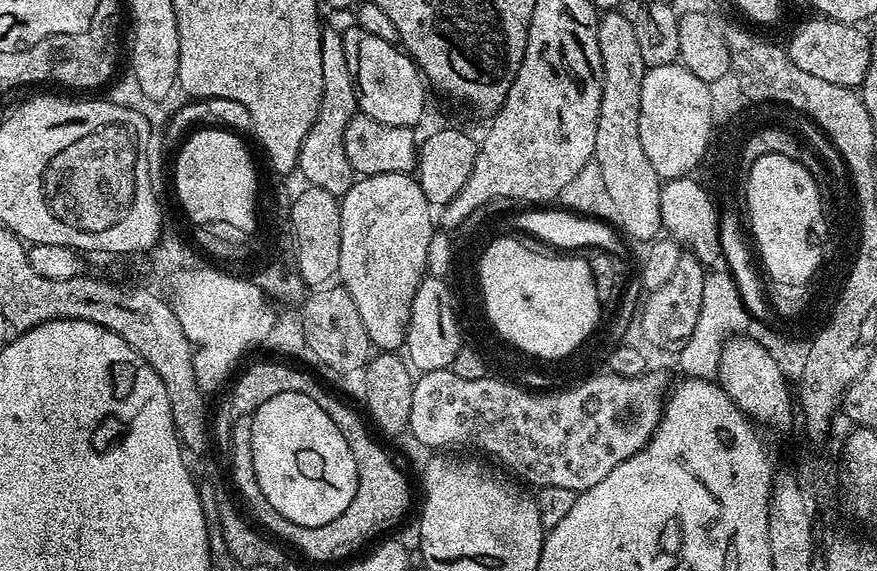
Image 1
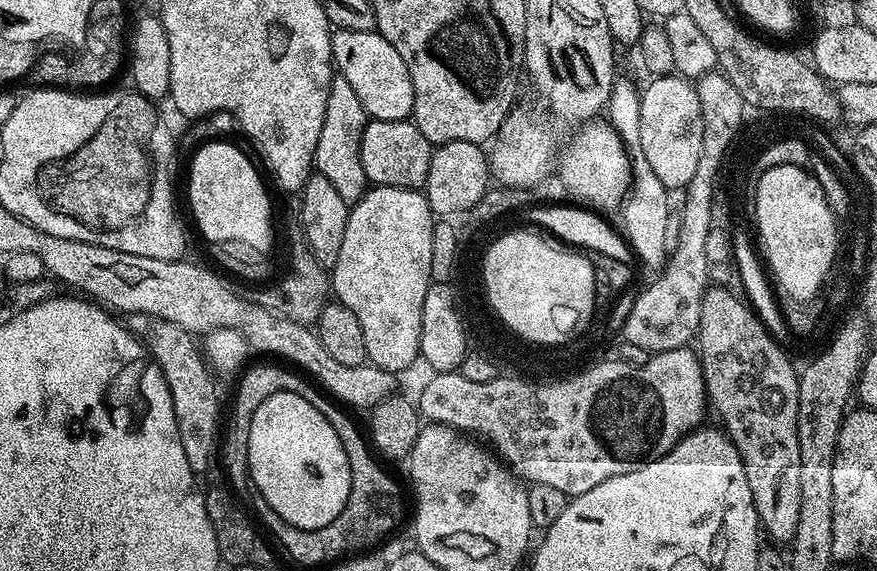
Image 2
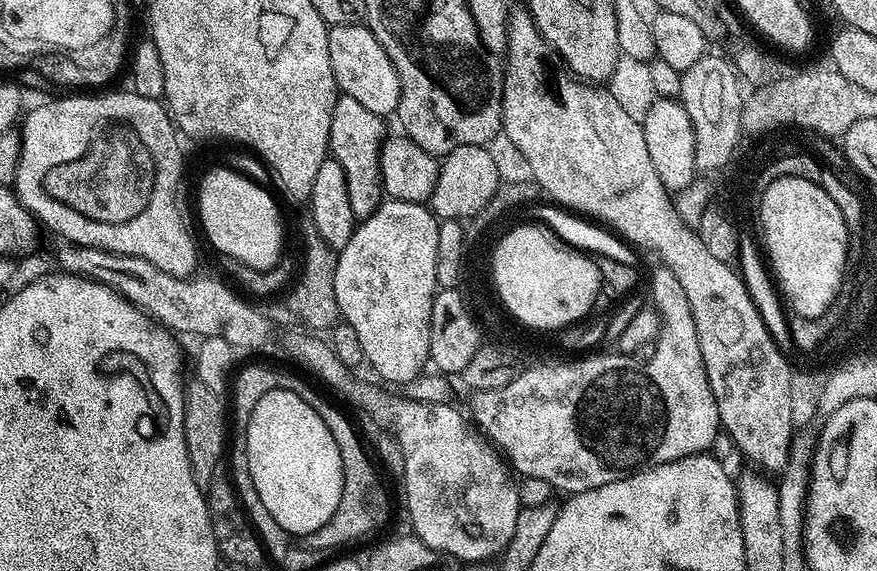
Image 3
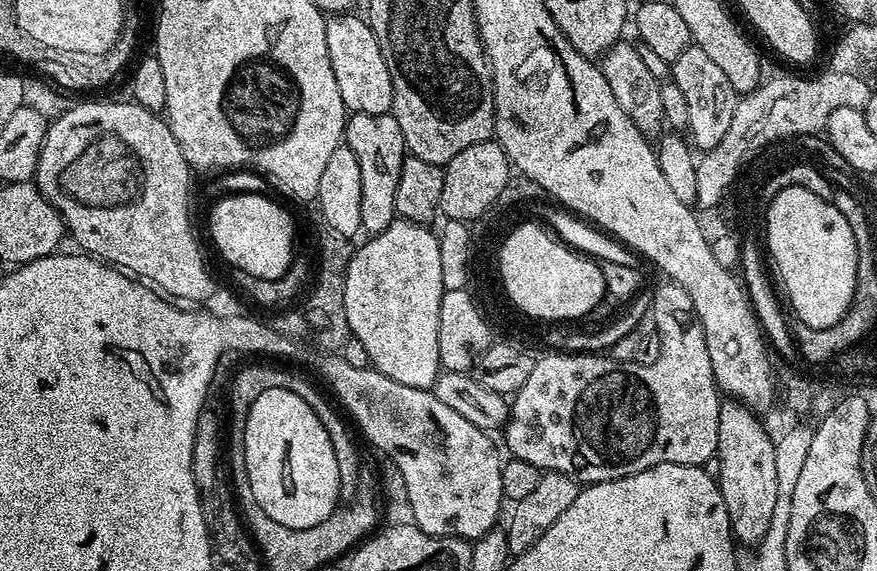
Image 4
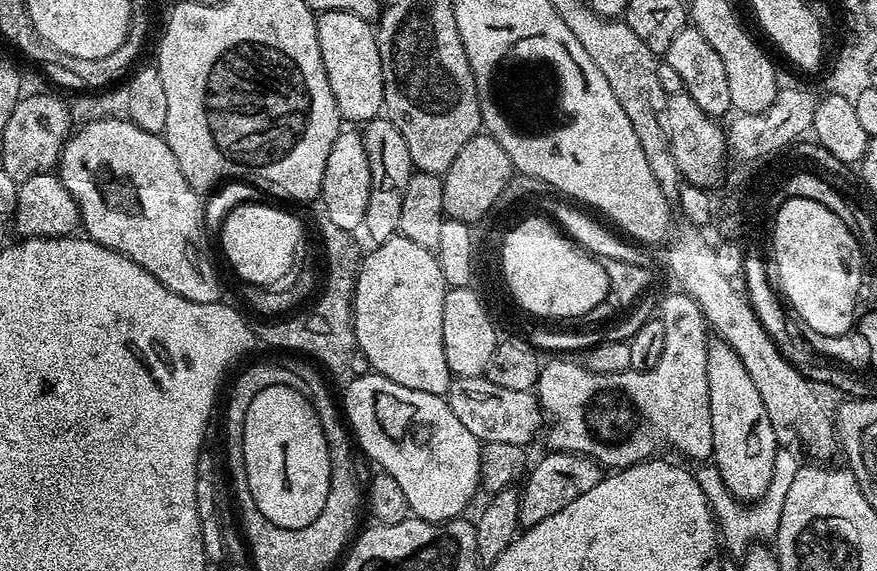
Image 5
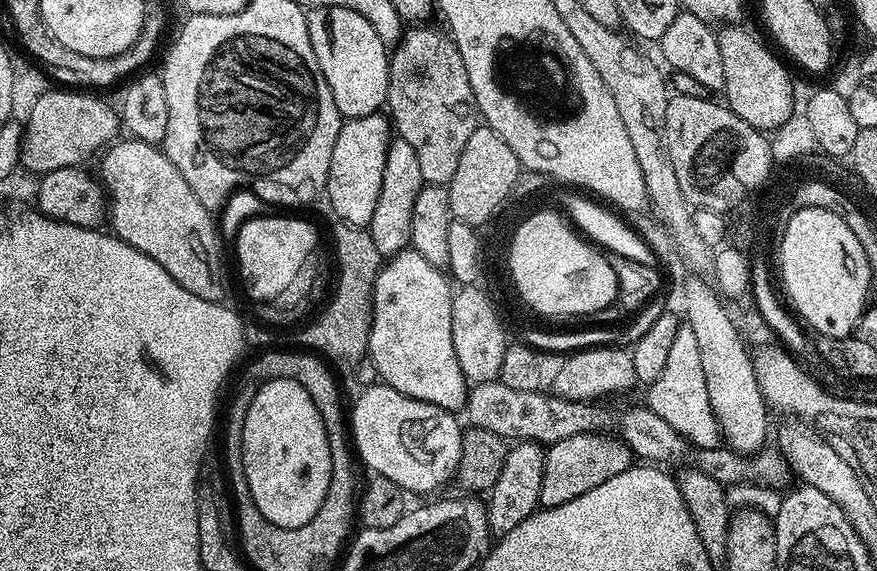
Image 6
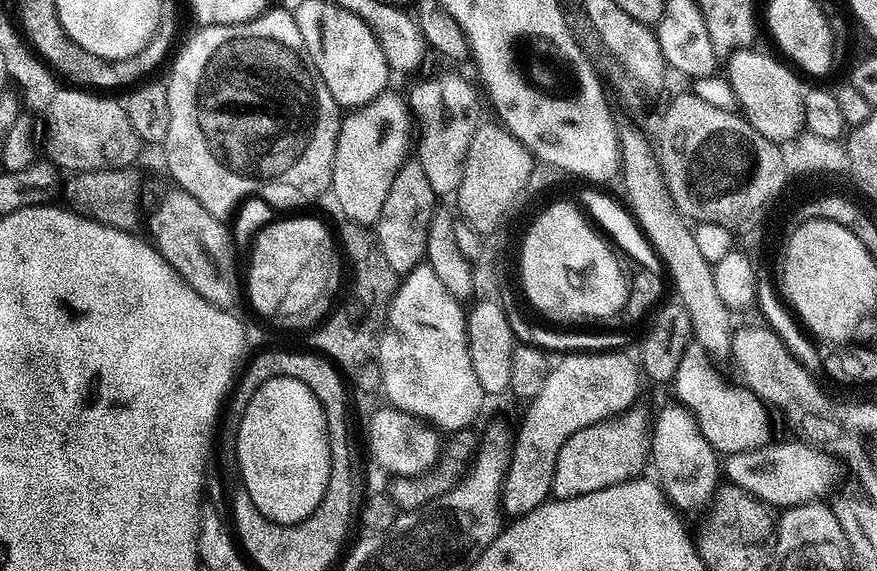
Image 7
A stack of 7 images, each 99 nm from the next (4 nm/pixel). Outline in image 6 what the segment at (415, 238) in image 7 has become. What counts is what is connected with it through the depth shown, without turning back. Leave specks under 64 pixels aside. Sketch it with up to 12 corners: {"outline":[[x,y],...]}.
{"outline":[[388,145],[382,190],[366,226],[381,257],[411,245],[425,182],[414,146]]}

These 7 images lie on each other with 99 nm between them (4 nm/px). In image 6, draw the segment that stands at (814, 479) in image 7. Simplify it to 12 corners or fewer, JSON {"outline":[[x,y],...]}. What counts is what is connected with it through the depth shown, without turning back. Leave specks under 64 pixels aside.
{"outline":[[647,406],[618,413],[619,439],[656,466],[683,460],[723,486],[779,489],[779,451],[695,448]]}

